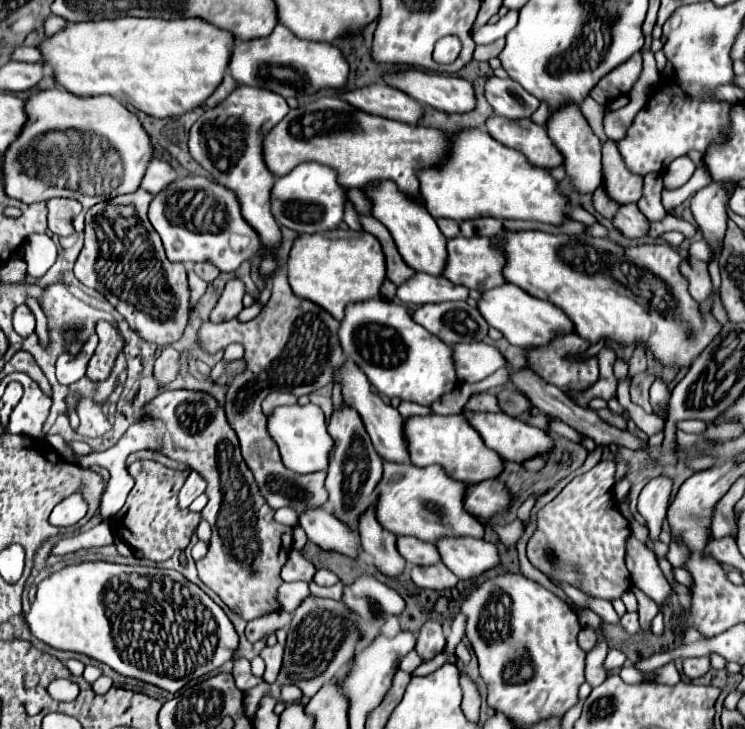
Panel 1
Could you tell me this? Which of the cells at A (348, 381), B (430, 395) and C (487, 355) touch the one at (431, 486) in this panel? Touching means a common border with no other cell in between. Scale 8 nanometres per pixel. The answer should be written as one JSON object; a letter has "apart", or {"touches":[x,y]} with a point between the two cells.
{"A":{"touches":[396,462]},"B":"apart","C":"apart"}

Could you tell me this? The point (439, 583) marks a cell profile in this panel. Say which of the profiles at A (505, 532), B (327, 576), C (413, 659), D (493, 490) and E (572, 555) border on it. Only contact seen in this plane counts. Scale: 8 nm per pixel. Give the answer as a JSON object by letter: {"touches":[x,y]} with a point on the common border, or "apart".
{"A":"apart","B":"apart","C":"apart","D":"apart","E":"apart"}

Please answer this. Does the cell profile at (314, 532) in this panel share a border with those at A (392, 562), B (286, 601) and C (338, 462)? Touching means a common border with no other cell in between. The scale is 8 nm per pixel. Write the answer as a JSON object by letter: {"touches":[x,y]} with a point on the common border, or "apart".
{"A":{"touches":[360,541]},"B":"apart","C":{"touches":[339,518]}}

